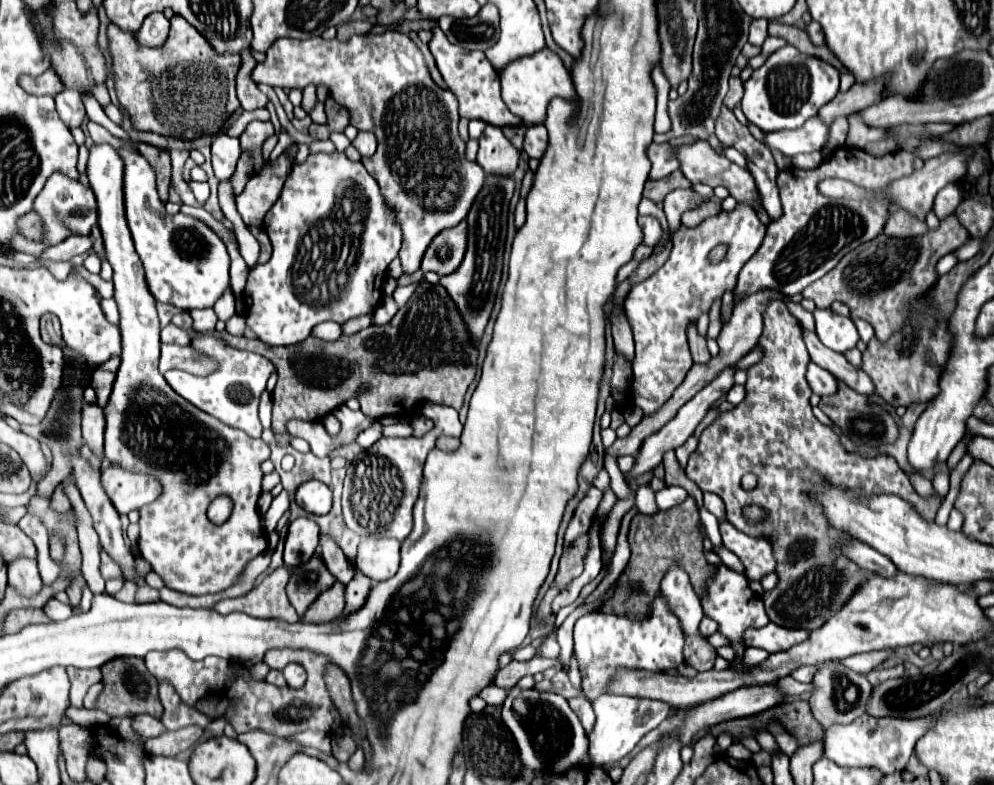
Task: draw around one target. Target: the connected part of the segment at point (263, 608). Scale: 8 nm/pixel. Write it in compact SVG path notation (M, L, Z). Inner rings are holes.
M288 566L276 568L254 590L232 600L220 600L220 604L216 604L214 610L218 614L244 612L254 618L276 618L284 622L296 622L298 614L288 602L284 592L292 570L294 568L288 568Z

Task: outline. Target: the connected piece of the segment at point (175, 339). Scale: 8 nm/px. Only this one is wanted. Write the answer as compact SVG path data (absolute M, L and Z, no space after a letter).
M170 322L168 326L164 326L164 328L162 328L160 338L162 338L162 342L170 342L170 344L178 344L178 346L188 346L188 344L190 344L190 340L192 340L190 332L180 330L180 328L178 328L178 326L174 326L172 322Z

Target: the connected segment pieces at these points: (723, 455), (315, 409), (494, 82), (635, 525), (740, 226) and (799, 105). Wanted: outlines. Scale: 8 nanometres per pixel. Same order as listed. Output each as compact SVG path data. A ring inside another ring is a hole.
M782 300L768 302L763 322L758 346L764 356L748 368L746 398L734 410L722 412L722 416L702 432L700 444L688 460L686 476L696 482L702 492L714 492L724 500L728 522L738 530L772 540L780 582L762 598L768 618L778 626L816 630L852 596L864 580L864 574L834 546L834 540L844 532L830 528L820 506L810 500L808 492L812 482L830 480L838 486L860 490L862 494L898 494L928 520L936 516L942 498L924 500L918 496L892 456L882 454L868 460L848 454L838 436L812 414L812 390L806 382L810 356L802 340L800 322L788 312ZM744 474L758 476L754 490L742 490L740 480ZM750 504L764 508L768 516L760 522L748 522L742 510Z
M422 280L416 292L410 296L404 308L396 312L396 316L386 326L368 326L352 336L340 336L336 342L326 342L316 336L308 336L304 342L286 348L272 348L260 340L248 340L244 336L230 336L228 332L210 332L222 336L230 346L256 352L268 358L278 370L278 382L272 392L272 430L274 434L284 434L284 424L290 418L302 420L322 420L332 410L342 406L346 400L356 398L362 406L362 412L374 420L380 418L404 418L414 416L424 402L446 404L460 410L464 402L464 394L476 376L478 362L478 346L468 334L464 320L460 318L460 310L452 302L450 294L446 294L444 286L430 284Z
M434 26L432 28L432 40L430 40L430 52L436 60L436 66L448 86L448 90L458 98L460 102L460 118L466 120L482 120L492 126L516 126L520 124L520 118L516 118L500 98L500 76L484 56L484 52L468 52L462 46L454 46L448 42L444 32Z
M688 496L682 504L674 506L668 512L656 512L652 516L636 514L628 534L630 562L624 576L618 580L614 598L604 606L604 610L612 608L614 612L634 614L636 618L642 618L644 614L648 614L648 606L652 598L656 596L656 592L660 590L660 580L666 574L670 562L678 562L680 566L684 566L696 594L702 594L704 584L712 576L714 568L706 562L702 554L702 534L698 538L698 526L700 526L700 516L698 516L696 500L692 496ZM698 540L700 540L700 550L698 550Z
M738 204L732 212L720 212L718 216L706 218L696 228L682 226L674 234L674 246L666 264L652 274L652 278L632 286L628 292L624 308L636 342L636 356L632 360L632 400L642 408L644 416L652 416L668 402L694 364L686 338L688 324L696 322L702 312L710 310L716 298L736 286L742 266L748 258L752 258L752 254L756 254L764 234L766 226L758 220L758 216L754 216L754 210L744 204ZM720 244L728 250L726 256L714 264L708 256Z
M786 44L784 48L770 54L764 66L754 70L752 76L744 82L744 98L740 108L744 116L762 132L800 128L808 118L816 116L820 106L836 96L838 84L838 68L820 58L804 56L796 46Z

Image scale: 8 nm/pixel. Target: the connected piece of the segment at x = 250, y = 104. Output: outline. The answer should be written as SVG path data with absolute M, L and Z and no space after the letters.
M250 50L242 52L242 66L236 76L236 92L238 100L244 110L254 110L254 108L264 108L268 98L258 90L258 86L250 80L250 72L256 66L256 60L252 58Z

